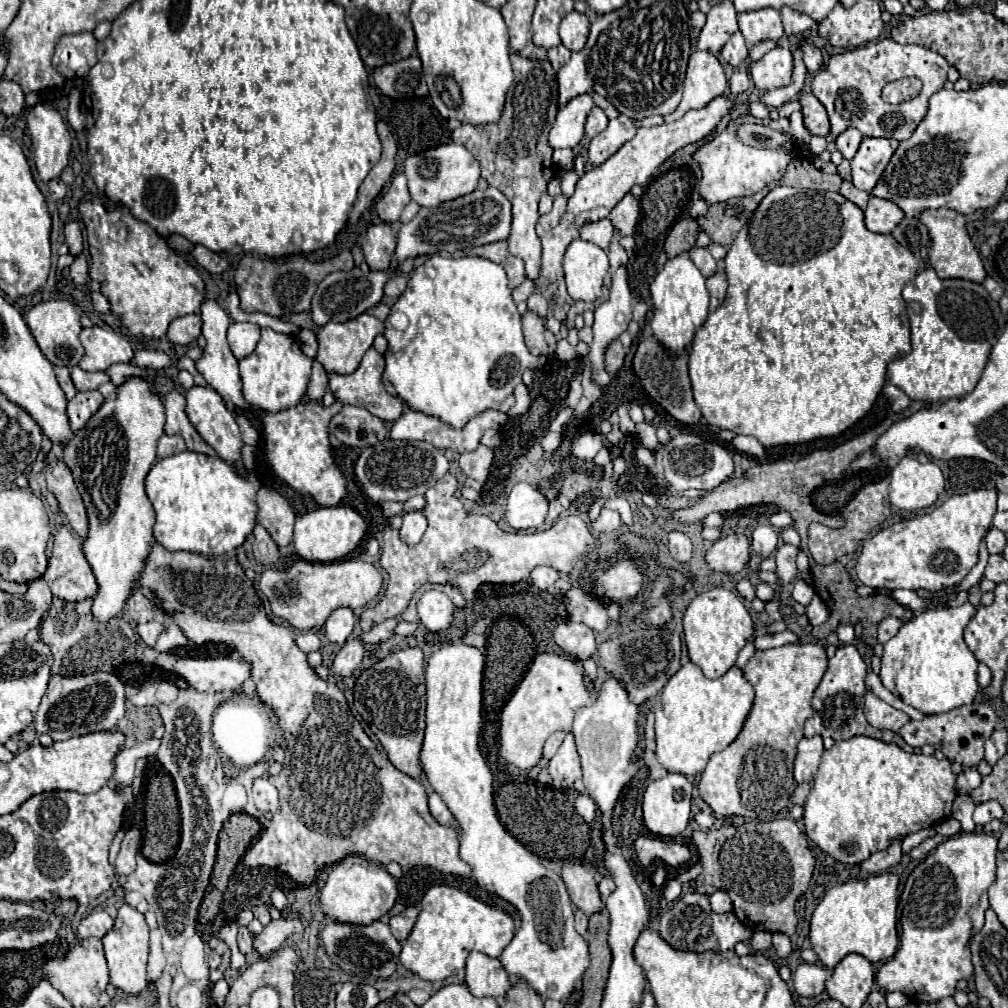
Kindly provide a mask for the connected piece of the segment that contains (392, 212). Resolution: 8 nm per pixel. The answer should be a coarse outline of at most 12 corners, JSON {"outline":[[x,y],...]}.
{"outline":[[396,174],[376,200],[378,216],[392,224],[410,202],[406,176]]}

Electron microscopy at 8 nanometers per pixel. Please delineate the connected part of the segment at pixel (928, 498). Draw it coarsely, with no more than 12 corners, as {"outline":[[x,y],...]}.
{"outline":[[904,456],[890,472],[888,498],[908,512],[944,492],[934,462]]}

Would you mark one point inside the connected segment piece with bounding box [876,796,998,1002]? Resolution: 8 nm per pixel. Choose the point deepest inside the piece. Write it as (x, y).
(943, 904)

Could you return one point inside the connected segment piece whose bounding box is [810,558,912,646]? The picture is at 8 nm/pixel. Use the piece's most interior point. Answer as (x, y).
(832, 583)

